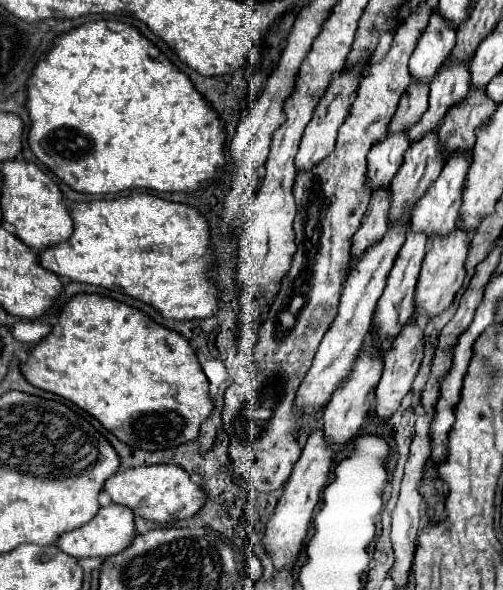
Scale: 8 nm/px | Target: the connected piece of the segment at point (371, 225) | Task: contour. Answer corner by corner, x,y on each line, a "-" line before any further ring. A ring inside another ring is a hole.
381,187
375,189
371,193
371,201
369,201
369,209
361,221
361,227
357,229
357,233
353,235
353,263
355,259
361,257
361,253
377,243
385,231
387,231
387,209
391,207
391,189
389,187

